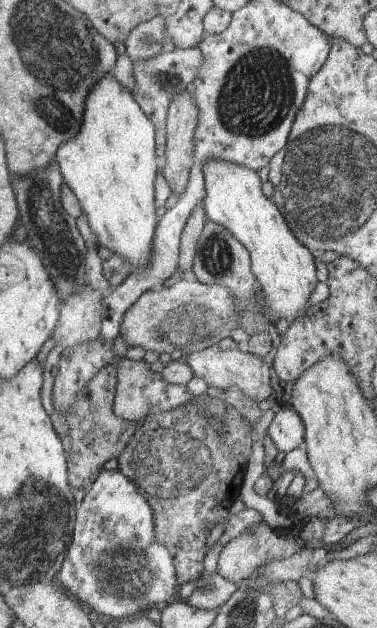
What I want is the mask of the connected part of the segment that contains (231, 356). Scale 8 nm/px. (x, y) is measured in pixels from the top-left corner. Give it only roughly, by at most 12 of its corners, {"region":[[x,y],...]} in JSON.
{"region":[[218,345],[187,355],[210,393],[273,396],[270,364]]}

